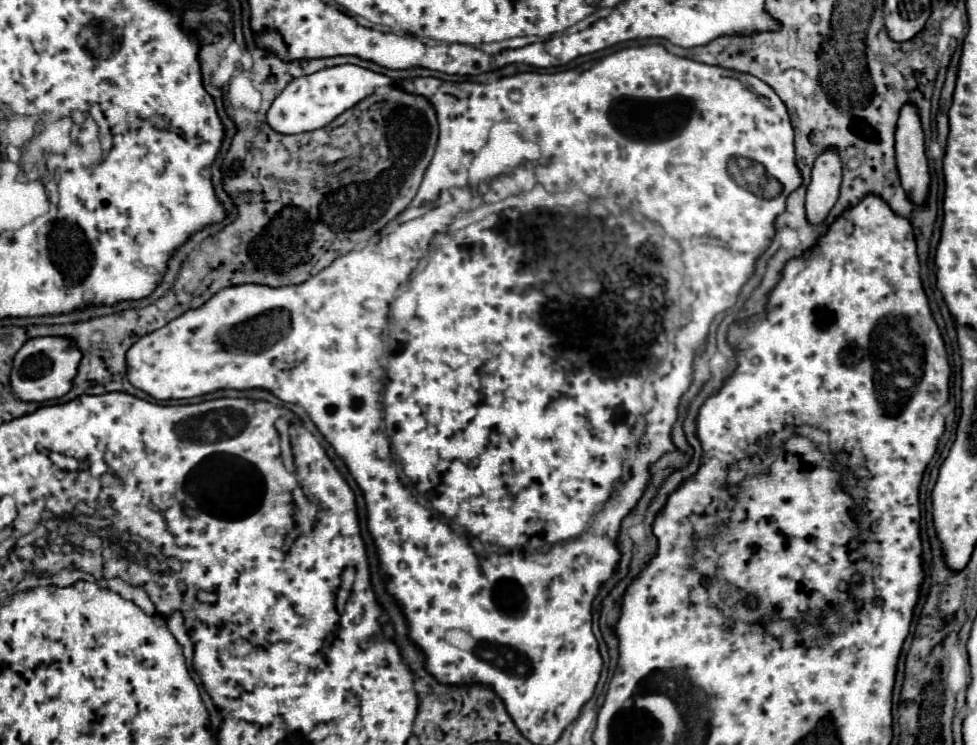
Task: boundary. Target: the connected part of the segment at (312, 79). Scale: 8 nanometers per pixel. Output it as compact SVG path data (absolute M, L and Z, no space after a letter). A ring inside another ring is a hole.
M336 66L328 70L320 70L316 74L296 78L296 82L290 82L272 102L266 122L272 130L280 134L300 134L300 132L312 132L318 128L328 126L336 116L340 116L344 110L356 106L360 100L370 96L374 88L386 84L386 76L374 76L376 72L360 68L360 66Z

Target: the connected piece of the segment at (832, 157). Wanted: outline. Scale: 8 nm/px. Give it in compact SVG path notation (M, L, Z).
M826 148L814 162L806 190L806 214L810 224L822 224L838 200L842 162L836 148Z

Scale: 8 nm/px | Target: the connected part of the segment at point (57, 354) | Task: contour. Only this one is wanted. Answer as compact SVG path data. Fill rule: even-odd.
M64 336L30 338L14 356L10 382L16 398L26 402L46 402L68 394L72 388L72 380L78 374L80 360L82 352Z

